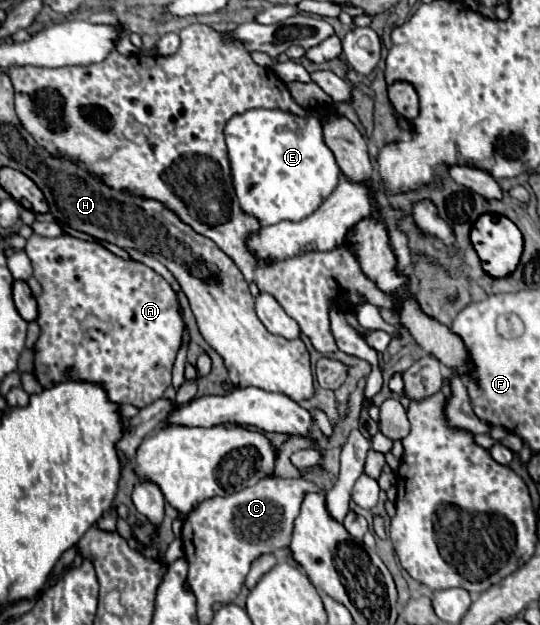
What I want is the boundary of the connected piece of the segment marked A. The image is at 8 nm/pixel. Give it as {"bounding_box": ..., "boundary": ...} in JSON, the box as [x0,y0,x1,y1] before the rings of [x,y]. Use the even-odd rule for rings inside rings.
{"bounding_box":[25,234,185,408],"boundary":[[[31,234],[25,244],[25,252],[33,264],[33,276],[43,288],[37,298],[37,324],[41,326],[41,336],[35,344],[35,376],[39,384],[43,388],[53,388],[65,380],[91,382],[99,384],[111,402],[133,404],[135,408],[145,408],[159,400],[171,386],[173,364],[185,336],[185,320],[169,282],[137,260],[115,256],[97,240],[81,240],[71,234],[55,238]],[[87,316],[95,316],[109,324],[109,332],[95,328],[85,332],[81,324]]]}

